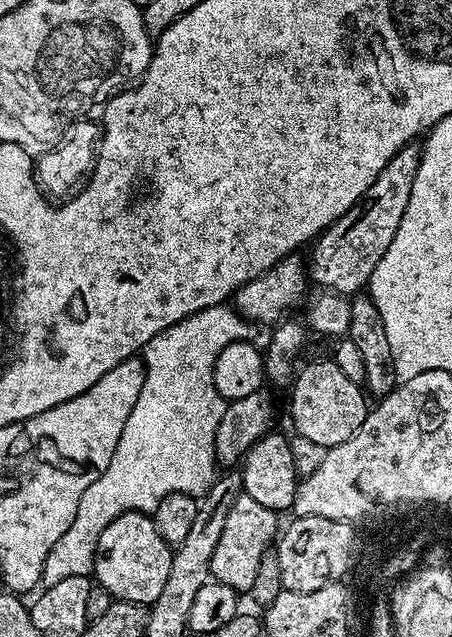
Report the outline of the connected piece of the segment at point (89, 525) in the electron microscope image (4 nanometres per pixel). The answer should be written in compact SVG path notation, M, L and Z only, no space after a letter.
M225 303L186 315L178 323L166 327L166 331L158 331L158 335L154 335L154 339L144 346L142 395L138 395L138 403L134 403L130 419L126 419L126 427L122 427L122 439L118 439L118 447L114 447L114 459L110 459L110 467L106 467L106 471L102 471L102 475L98 475L98 479L86 487L86 495L82 495L78 503L74 523L70 523L66 535L62 535L62 539L50 547L50 555L46 555L46 567L42 567L44 589L54 587L54 583L62 579L70 579L70 575L89 576L96 558L98 535L102 535L102 531L106 531L106 527L110 527L118 515L151 515L156 512L158 503L162 503L162 499L171 493L207 493L218 476L215 431L222 420L226 404L224 397L218 395L218 387L214 387L214 363L230 343L249 340L253 336L252 329L253 326L242 314L237 313L231 304Z

